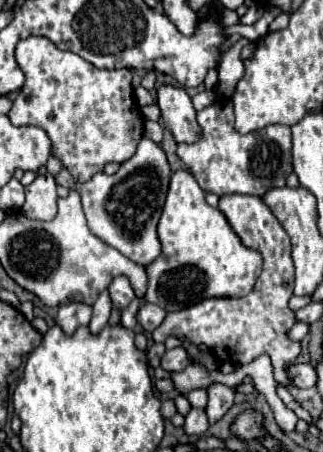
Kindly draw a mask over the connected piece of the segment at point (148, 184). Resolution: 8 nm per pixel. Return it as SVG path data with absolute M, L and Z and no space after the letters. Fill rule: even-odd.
M143 137L137 145L135 155L125 163L121 163L115 175L97 173L93 175L91 181L81 185L73 181L67 169L61 169L55 181L57 185L79 191L83 199L87 225L95 237L99 237L101 241L115 247L131 261L145 267L161 253L161 243L157 237L157 221L161 217L161 209L169 189L169 177L171 169L165 151L157 143Z

